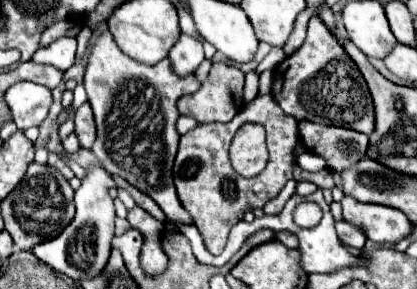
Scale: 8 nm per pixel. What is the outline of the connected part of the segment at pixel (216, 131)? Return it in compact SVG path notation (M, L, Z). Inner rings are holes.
M271 94L257 96L253 102L245 104L245 108L227 124L201 124L181 136L173 166L175 188L179 190L179 200L193 218L193 224L201 232L203 242L211 254L223 252L225 238L231 226L235 226L235 216L243 216L247 210L263 208L265 202L273 200L281 192L285 182L293 178L293 148L297 142L297 120L285 114ZM245 123L260 123L266 131L269 162L267 168L253 178L239 176L229 162L231 140L237 128Z

